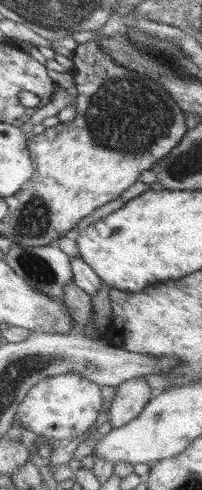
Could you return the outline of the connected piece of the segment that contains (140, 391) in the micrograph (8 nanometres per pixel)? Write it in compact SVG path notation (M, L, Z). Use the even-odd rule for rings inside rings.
M142 377L127 380L119 384L116 390L111 400L109 423L114 428L120 428L142 412L153 392Z

